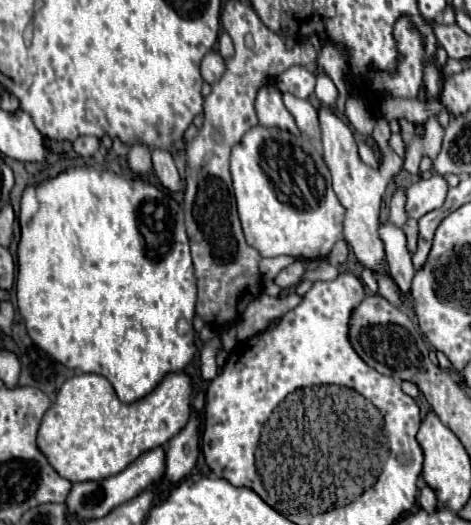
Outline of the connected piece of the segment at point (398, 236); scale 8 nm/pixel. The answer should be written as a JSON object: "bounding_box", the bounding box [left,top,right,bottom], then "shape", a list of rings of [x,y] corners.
{"bounding_box":[379,222,415,292],"shape":[[[385,222],[379,228],[379,238],[385,244],[387,264],[389,264],[393,280],[397,282],[397,286],[403,292],[409,292],[415,268],[413,268],[413,262],[411,262],[411,252],[407,252],[405,232],[399,226],[395,226],[391,222]]]}

